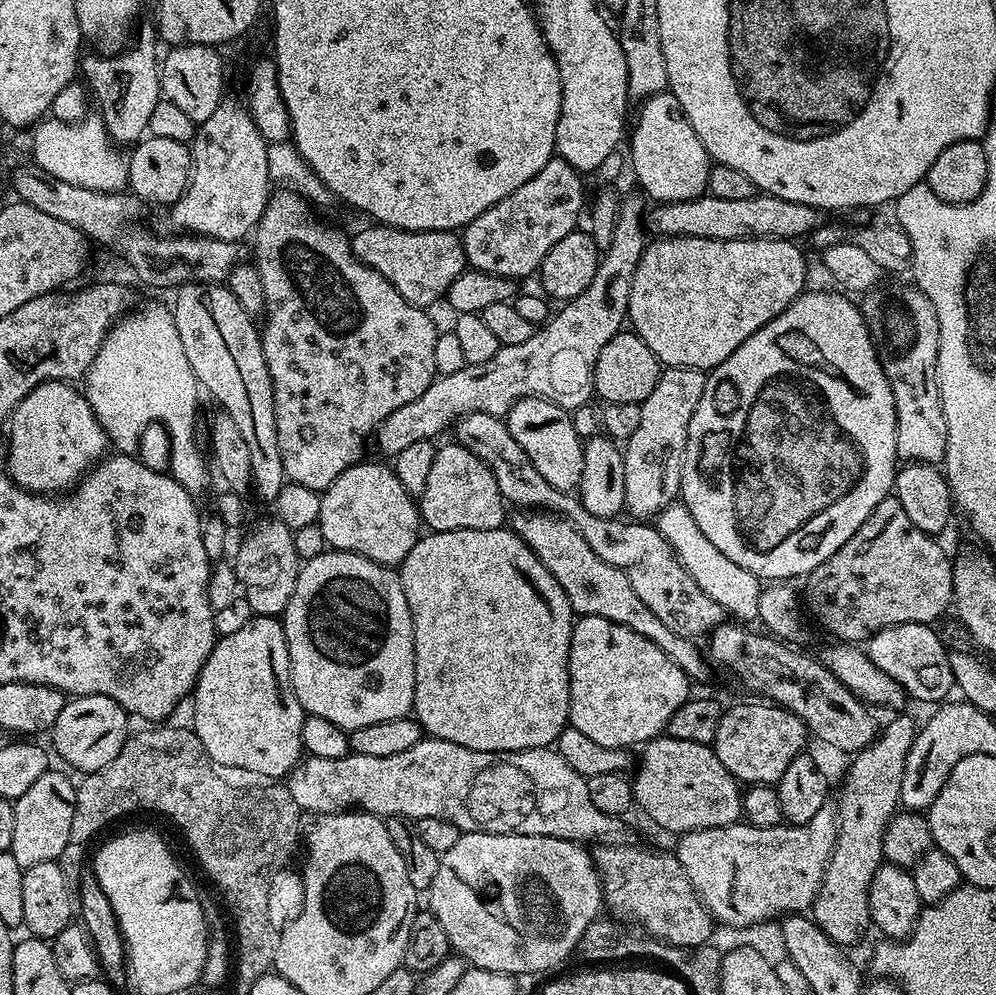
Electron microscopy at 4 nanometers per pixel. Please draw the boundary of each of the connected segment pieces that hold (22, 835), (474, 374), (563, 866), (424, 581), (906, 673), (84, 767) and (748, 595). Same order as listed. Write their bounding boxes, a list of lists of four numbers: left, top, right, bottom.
[[12,770,76,869],[374,195,646,458],[426,832,602,978],[398,526,574,752],[866,624,956,705],[50,694,130,774],[654,502,762,622]]

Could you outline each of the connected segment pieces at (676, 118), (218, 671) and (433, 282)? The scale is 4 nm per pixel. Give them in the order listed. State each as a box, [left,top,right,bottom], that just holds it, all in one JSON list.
[[630,90,713,204],[191,615,306,778],[351,222,468,309]]

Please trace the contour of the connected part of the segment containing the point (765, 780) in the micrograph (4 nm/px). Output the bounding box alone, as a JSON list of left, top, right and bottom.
[710,702,810,786]

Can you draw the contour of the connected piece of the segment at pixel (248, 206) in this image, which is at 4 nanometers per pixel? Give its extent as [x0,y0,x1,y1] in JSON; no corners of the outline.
[167,98,270,241]

